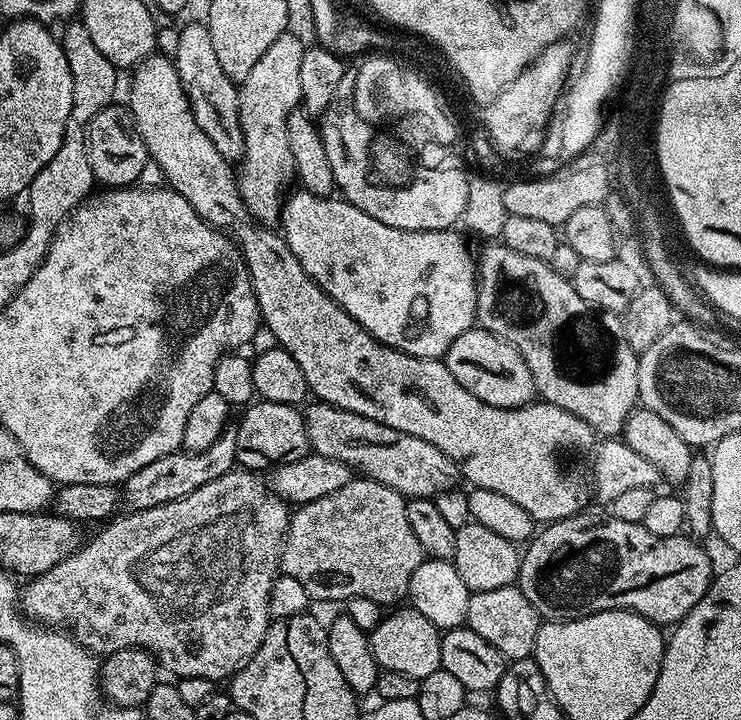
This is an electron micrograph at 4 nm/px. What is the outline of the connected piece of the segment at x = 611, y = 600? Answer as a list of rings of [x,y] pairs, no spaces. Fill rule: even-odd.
[[[585,510],[574,516],[567,516],[564,520],[553,520],[545,523],[544,528],[532,541],[528,544],[528,549],[523,549],[520,557],[520,574],[518,577],[518,587],[522,594],[526,594],[526,598],[534,606],[534,610],[540,613],[541,617],[548,622],[563,622],[566,620],[577,620],[583,616],[589,616],[592,612],[636,612],[639,616],[646,617],[657,626],[675,626],[679,624],[680,619],[686,614],[690,614],[690,610],[698,603],[702,597],[708,592],[714,579],[714,567],[712,568],[712,560],[708,557],[708,552],[703,548],[703,543],[697,542],[695,539],[689,538],[687,535],[681,534],[671,536],[670,538],[658,538],[654,534],[650,534],[650,530],[646,530],[643,524],[635,524],[634,522],[622,522],[622,518],[614,518],[611,514],[604,516],[591,516],[591,511]]]

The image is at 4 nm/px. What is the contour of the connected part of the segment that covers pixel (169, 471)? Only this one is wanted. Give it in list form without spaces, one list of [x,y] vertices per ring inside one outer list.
[[[221,431],[216,441],[206,450],[190,452],[177,450],[170,454],[162,454],[162,458],[154,458],[142,470],[134,470],[128,480],[122,484],[122,500],[133,512],[146,510],[150,506],[162,506],[166,502],[174,502],[178,498],[186,498],[198,490],[198,486],[206,486],[206,482],[214,482],[214,478],[222,478],[222,474],[233,471],[236,462],[235,431]]]

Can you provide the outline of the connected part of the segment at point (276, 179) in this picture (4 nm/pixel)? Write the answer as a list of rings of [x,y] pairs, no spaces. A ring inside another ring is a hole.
[[[283,32],[278,42],[258,58],[254,70],[250,70],[239,85],[244,155],[238,161],[236,184],[249,216],[265,226],[279,221],[289,191],[288,183],[296,180],[294,158],[290,155],[290,142],[286,138],[286,120],[302,104],[301,67],[305,47],[290,32]]]

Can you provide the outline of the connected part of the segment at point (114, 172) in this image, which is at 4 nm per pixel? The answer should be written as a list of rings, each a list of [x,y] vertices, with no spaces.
[[[120,102],[107,104],[88,122],[85,134],[85,148],[90,162],[93,181],[102,183],[109,189],[127,188],[140,179],[142,168],[150,160],[140,132],[136,129],[136,120],[130,109]]]

